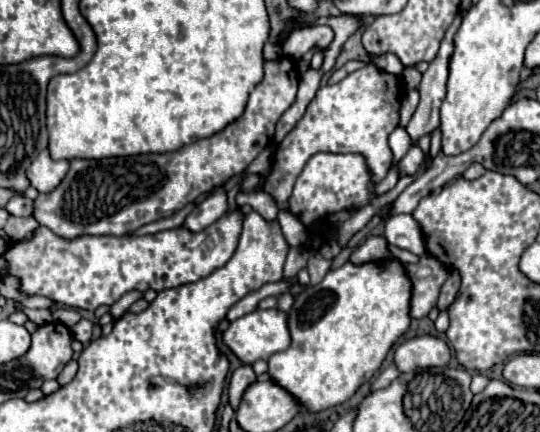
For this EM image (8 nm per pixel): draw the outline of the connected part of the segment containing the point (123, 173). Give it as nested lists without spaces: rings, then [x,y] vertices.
[[[290,58],[268,60],[264,64],[264,78],[252,90],[244,114],[222,132],[170,154],[72,160],[66,178],[52,192],[40,194],[34,200],[34,218],[60,238],[74,240],[84,234],[124,236],[144,224],[176,214],[198,196],[210,192],[212,186],[220,186],[226,178],[230,180],[230,176],[248,168],[272,140],[282,112],[292,106],[298,82],[300,74]]]

